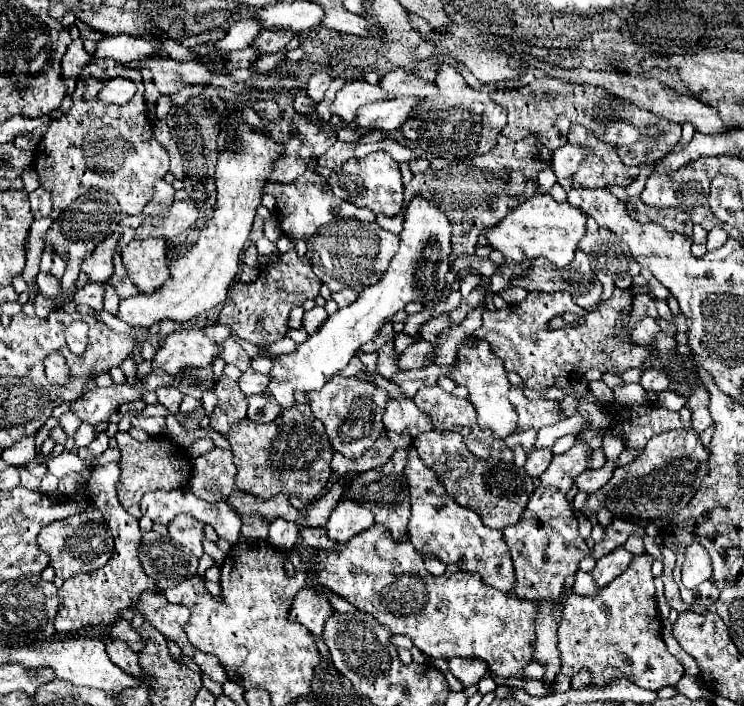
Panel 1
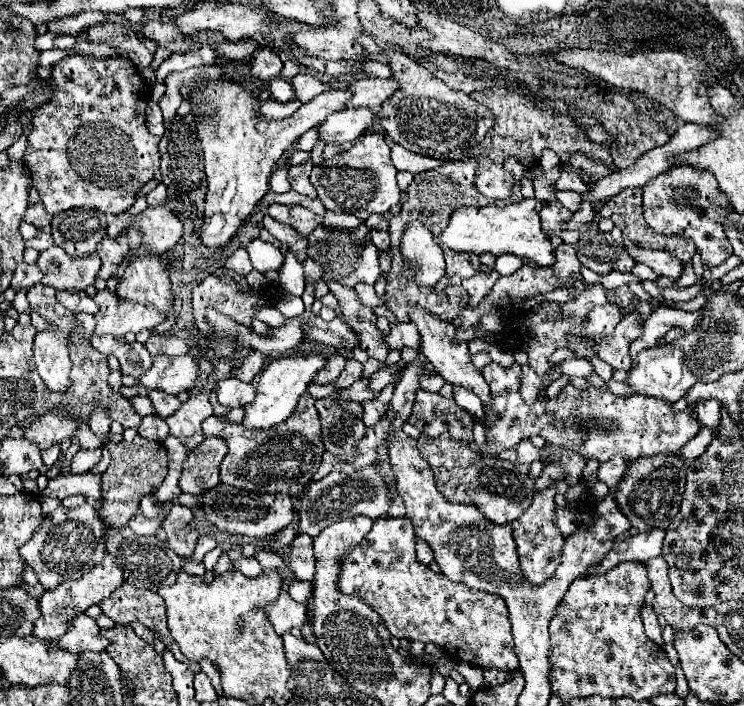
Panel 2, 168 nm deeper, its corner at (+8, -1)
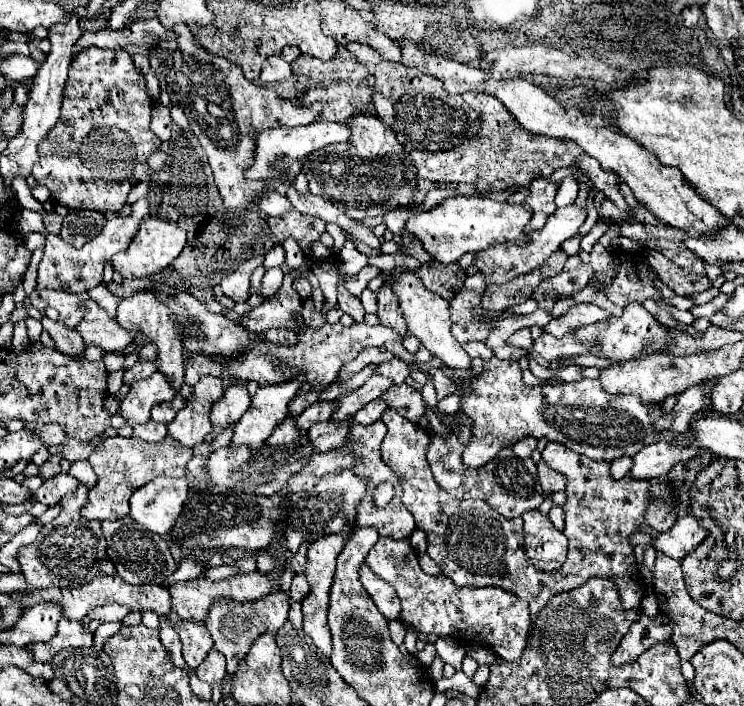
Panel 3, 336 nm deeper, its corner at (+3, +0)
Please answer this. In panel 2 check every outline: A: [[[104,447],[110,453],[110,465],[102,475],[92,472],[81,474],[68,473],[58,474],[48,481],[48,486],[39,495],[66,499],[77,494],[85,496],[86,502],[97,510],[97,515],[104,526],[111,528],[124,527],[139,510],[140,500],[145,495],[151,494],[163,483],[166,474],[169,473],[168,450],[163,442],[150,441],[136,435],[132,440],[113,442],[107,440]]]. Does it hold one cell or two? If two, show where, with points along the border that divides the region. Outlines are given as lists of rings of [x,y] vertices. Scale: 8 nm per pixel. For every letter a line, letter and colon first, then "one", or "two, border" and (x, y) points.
A: two, border (101, 475), (100, 505), (97, 510)

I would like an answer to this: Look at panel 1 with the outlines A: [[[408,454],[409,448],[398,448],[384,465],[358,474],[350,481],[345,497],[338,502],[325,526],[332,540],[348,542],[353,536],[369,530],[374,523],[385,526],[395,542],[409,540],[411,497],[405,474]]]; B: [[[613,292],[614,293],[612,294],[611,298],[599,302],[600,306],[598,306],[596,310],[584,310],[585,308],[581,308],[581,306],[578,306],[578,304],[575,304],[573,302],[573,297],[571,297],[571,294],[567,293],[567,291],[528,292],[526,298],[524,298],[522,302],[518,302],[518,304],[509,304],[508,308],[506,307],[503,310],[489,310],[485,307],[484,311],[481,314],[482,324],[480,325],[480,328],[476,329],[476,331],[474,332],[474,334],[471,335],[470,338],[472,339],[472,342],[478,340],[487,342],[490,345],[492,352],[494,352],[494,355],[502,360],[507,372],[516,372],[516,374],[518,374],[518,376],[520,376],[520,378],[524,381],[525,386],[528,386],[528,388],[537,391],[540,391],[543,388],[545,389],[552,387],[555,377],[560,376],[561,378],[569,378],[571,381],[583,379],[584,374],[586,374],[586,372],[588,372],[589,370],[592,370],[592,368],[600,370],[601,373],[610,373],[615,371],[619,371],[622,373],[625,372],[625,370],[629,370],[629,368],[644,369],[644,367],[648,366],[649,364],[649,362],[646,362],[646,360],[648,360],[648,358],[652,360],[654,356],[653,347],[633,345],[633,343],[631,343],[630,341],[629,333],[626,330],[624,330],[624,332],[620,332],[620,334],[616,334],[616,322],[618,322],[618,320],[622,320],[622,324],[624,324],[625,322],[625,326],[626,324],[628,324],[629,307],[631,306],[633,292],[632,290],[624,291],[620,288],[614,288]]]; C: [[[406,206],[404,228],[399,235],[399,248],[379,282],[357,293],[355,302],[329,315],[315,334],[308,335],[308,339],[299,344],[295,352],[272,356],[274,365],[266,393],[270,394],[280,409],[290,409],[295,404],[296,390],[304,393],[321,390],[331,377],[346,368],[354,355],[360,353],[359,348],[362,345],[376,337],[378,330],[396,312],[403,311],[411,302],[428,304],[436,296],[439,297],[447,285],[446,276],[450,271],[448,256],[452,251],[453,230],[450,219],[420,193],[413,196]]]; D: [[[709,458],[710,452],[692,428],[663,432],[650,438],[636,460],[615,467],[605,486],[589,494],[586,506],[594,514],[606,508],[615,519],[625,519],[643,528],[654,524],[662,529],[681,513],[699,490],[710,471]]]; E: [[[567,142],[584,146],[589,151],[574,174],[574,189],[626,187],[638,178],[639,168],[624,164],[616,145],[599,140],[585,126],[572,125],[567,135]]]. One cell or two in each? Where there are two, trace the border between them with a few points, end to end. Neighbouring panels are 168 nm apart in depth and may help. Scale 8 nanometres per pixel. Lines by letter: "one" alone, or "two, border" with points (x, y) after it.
A: two, border (345, 497), (350, 496), (360, 501), (374, 514), (375, 522)
B: one
C: one
D: one
E: one

